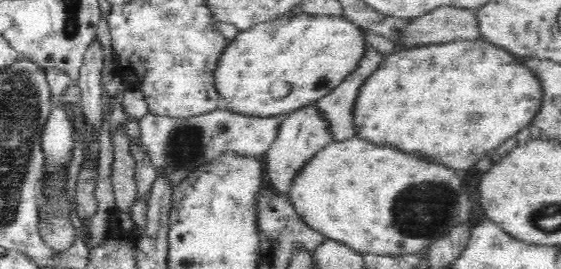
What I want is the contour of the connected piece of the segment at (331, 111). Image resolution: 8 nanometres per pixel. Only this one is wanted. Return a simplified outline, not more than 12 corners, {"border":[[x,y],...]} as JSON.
{"border":[[368,45],[358,67],[313,103],[333,141],[356,137],[360,87],[382,64]]}

